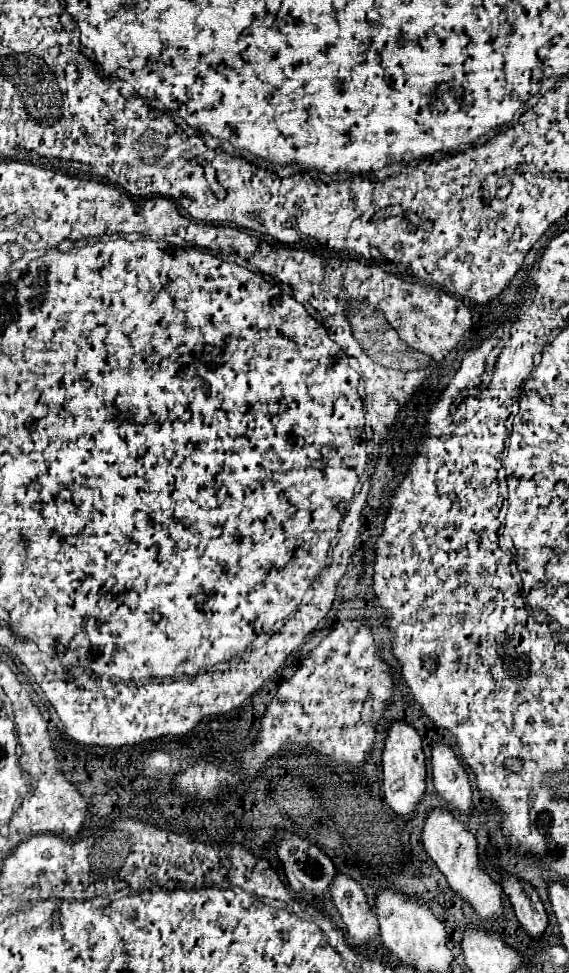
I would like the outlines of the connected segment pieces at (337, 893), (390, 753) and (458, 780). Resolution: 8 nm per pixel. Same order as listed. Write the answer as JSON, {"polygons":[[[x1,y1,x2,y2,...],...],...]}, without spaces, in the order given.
{"polygons":[[[338,873,328,887,332,903,342,915,346,923,348,937,354,939,354,945,362,945,364,941,372,941,378,935,376,915,372,913,370,905,366,903,366,895,362,887,348,875]],[[398,721,388,727,382,749,382,771,384,771,384,793,388,805,398,815,410,819,410,815,414,813,414,805,418,805,426,793,426,765,424,765,422,741,412,725]],[[444,741,432,745,432,779,436,791,448,801,454,803,460,813,470,811,472,789,468,783,468,773,452,747]]]}

